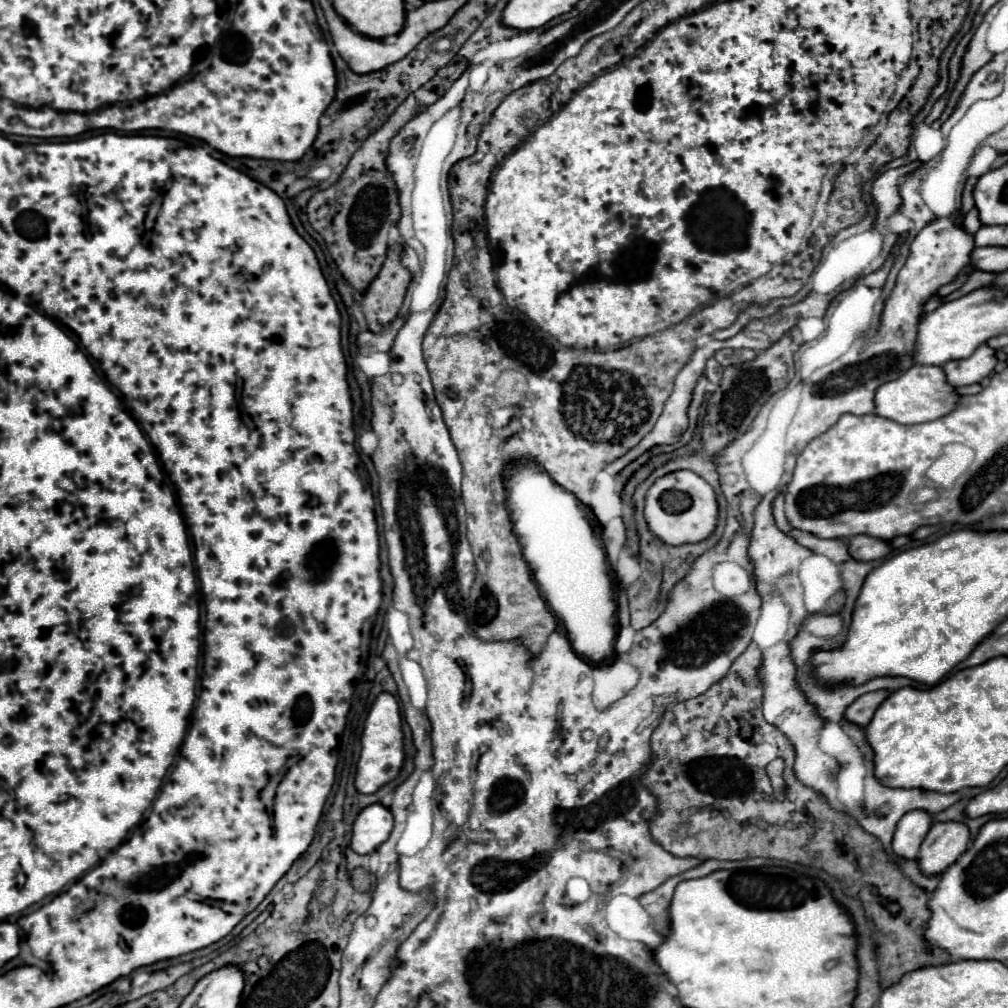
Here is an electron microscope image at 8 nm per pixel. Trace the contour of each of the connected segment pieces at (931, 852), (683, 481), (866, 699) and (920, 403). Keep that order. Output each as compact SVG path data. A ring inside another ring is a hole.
M946 821L934 823L922 841L918 863L922 873L942 873L946 871L966 849L970 841L970 829L966 823Z
M674 471L662 479L658 479L648 495L644 509L646 523L650 531L660 537L668 545L686 545L700 543L708 539L718 525L718 501L710 483L706 483L700 475L692 471ZM666 495L666 503L662 497Z
M880 689L880 691L874 691L874 693L862 695L860 699L856 699L856 703L852 703L848 707L846 719L852 721L852 723L856 723L858 727L866 727L872 721L876 709L886 701L888 695L890 695L890 691L886 691L886 689Z
M914 365L900 379L880 385L874 399L876 399L876 415L888 417L904 425L916 425L916 423L928 423L940 419L952 413L960 403L960 395L946 381L942 367L932 367L932 365Z

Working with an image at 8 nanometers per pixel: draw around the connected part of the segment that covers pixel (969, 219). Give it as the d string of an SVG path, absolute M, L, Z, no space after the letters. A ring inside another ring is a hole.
M974 207L974 209L970 209L970 211L966 213L966 217L964 217L964 229L966 229L968 233L976 233L980 227L982 227L982 223L980 223L980 217L978 217L978 209Z

